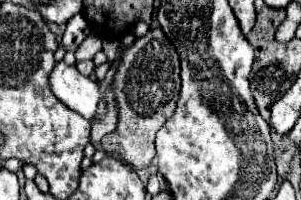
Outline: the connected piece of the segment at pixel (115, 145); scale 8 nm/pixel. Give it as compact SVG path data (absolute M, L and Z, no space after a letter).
M150 28L142 38L136 38L134 44L128 46L112 86L118 124L112 134L106 134L102 138L102 148L110 156L116 156L122 162L130 164L134 170L148 168L152 158L156 156L154 136L162 128L166 118L172 116L180 94L180 60L176 48L160 28Z

